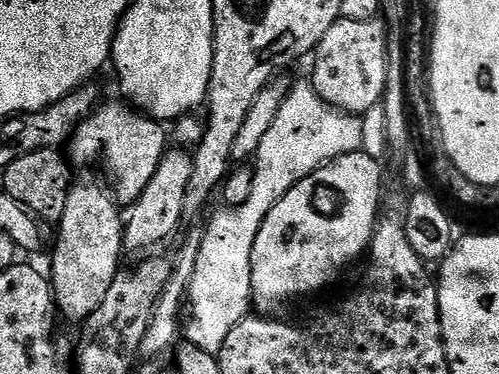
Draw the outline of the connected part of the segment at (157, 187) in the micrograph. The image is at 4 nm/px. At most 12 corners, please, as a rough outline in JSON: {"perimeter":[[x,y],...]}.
{"perimeter":[[164,153],[130,203],[123,252],[143,260],[178,232],[188,213],[193,157]]}

